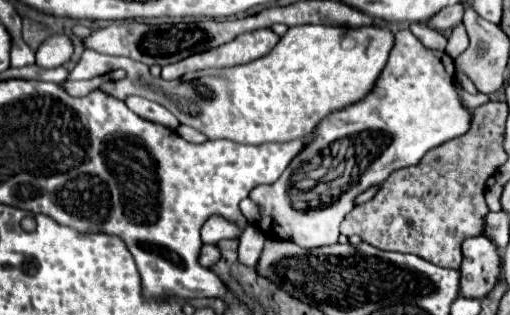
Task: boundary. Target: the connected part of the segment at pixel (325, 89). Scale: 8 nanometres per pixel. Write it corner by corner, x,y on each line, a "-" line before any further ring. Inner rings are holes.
291,26
283,36
281,40
277,42
277,46
263,58
257,58
249,64
243,64
243,66
233,66
233,68
223,68
223,70
199,70
199,72
189,72
177,80
163,80
163,78
153,78
149,74
149,66
141,64
141,62
135,62
135,60
129,60
129,58
115,58
115,56
105,56
105,54
99,54
99,62
101,62
101,68
123,68
127,70
127,78
121,80
121,82
107,82
103,84
101,88
105,92
109,92
111,96
123,100
125,96
131,96
131,94
137,94
137,96
143,96
147,100
153,100
161,106
165,106
167,110
171,110
175,114
175,118
185,124
185,126
191,126
195,130
199,130
201,134
205,134
209,140
217,140
217,138
227,138
227,140
233,140
233,142
241,142
241,144
265,144
265,142
289,142
289,140
297,140
301,136
307,136
313,132
313,128
317,126
319,120
323,120
327,114
331,114
333,110
341,110
353,102
357,102
359,98
363,98
375,84
379,72
383,70
387,58
389,58
389,50
393,48
393,34
387,30
387,28
381,28
381,26
367,26
367,28
333,28
333,26

